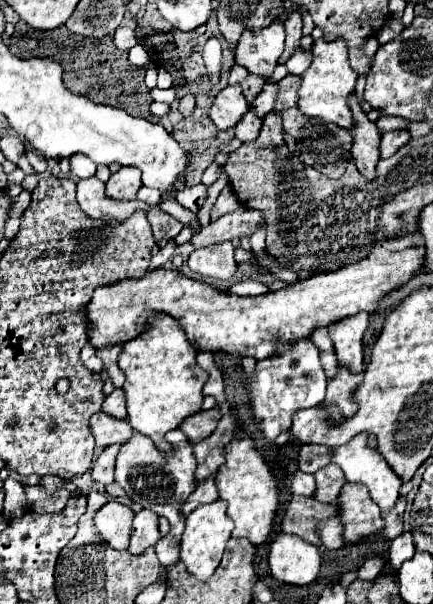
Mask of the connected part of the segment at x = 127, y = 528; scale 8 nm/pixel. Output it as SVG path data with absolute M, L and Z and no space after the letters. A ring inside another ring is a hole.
M112 501L112 503L106 503L100 511L96 511L94 525L110 547L124 551L130 545L132 519L134 519L134 511L130 507L120 505L118 501Z

